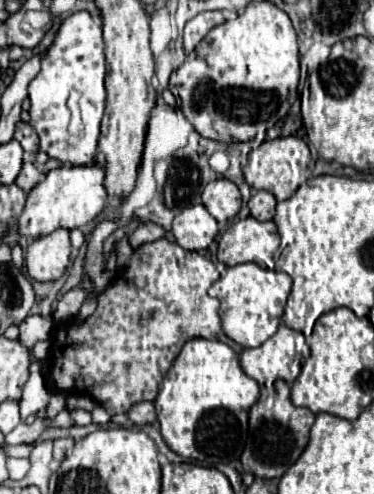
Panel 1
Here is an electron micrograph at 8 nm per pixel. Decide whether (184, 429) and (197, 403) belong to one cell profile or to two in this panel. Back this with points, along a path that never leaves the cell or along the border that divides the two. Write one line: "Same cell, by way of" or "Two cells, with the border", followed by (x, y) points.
Same cell, by way of (194, 417)

